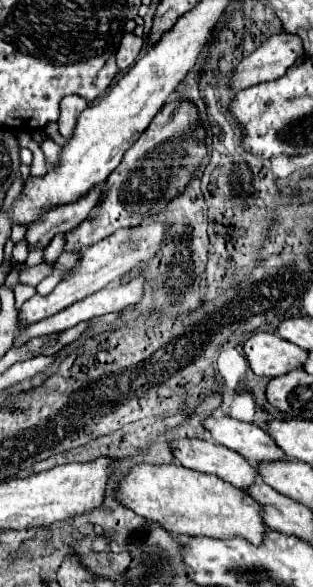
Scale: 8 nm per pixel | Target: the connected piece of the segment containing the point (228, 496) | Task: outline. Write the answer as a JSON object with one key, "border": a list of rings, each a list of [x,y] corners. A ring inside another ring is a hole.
{"border":[[[138,465],[128,477],[120,481],[118,499],[128,505],[128,509],[146,517],[148,521],[158,521],[172,535],[188,537],[214,537],[232,539],[242,537],[254,545],[264,543],[268,531],[264,517],[264,505],[252,499],[242,489],[232,487],[216,475],[196,473],[182,465]]]}

